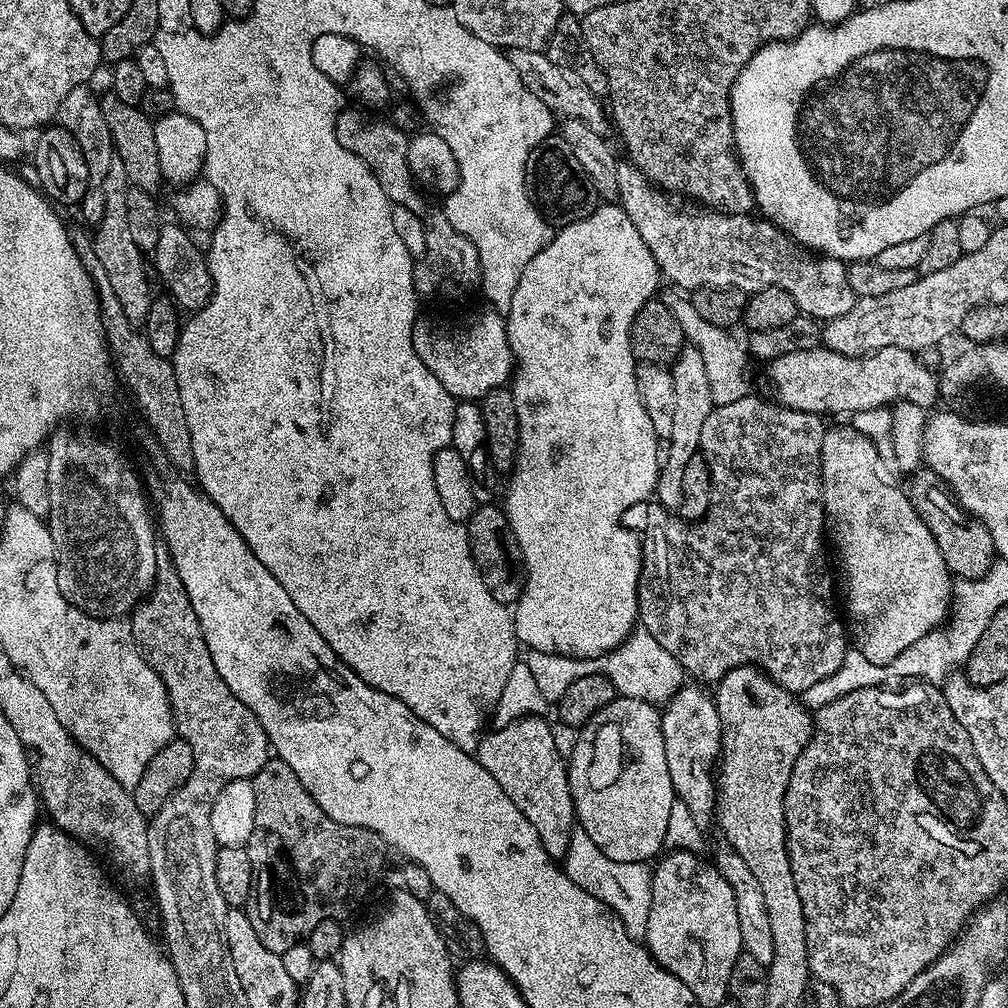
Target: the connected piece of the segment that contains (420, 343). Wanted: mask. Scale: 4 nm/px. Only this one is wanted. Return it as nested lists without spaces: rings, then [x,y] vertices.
[[[491,306],[453,320],[417,319],[412,328],[412,345],[414,354],[422,358],[422,366],[457,401],[479,401],[490,390],[505,387],[512,379],[514,357],[508,341],[508,325],[505,317]]]

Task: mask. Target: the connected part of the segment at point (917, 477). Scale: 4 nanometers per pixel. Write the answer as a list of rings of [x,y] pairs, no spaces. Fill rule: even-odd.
[[[921,466],[907,477],[906,491],[908,501],[914,506],[918,518],[926,522],[926,530],[934,534],[934,542],[938,542],[938,550],[942,550],[942,558],[946,562],[953,577],[968,580],[986,575],[993,561],[997,559],[996,547],[990,538],[990,530],[981,520],[971,516],[960,505],[948,483],[936,471]]]

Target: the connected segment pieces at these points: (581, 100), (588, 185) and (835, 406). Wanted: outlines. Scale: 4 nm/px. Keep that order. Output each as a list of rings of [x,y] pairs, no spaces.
[[[513,48],[507,53],[507,58],[514,70],[518,70],[518,78],[522,78],[526,90],[530,90],[530,94],[534,94],[534,98],[538,98],[553,114],[569,120],[581,120],[586,122],[586,126],[590,126],[590,130],[603,136],[609,135],[610,112],[605,101],[595,96],[590,86],[586,86],[586,82],[578,78],[578,74],[550,62],[547,51],[544,50],[535,52],[525,48]]]
[[[563,135],[547,136],[532,151],[526,180],[534,193],[535,203],[543,212],[545,220],[553,226],[563,226],[584,220],[598,207],[594,182],[590,182],[586,170],[582,170],[582,166],[578,166],[578,158],[574,158],[570,146],[566,146]]]
[[[823,346],[810,350],[798,350],[798,354],[782,354],[782,358],[771,361],[767,365],[768,376],[772,379],[772,388],[776,391],[775,399],[785,408],[802,410],[803,412],[872,412],[883,404],[892,406],[897,401],[916,403],[925,410],[938,400],[940,385],[937,373],[931,372],[920,361],[921,357],[910,350],[902,350],[898,346],[886,346],[877,352],[868,352],[864,356],[847,356]]]

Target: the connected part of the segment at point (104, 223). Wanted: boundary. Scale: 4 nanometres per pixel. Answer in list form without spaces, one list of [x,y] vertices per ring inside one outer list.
[[[114,162],[110,166],[110,174],[106,174],[106,178],[104,179],[104,183],[102,185],[102,191],[104,193],[104,213],[102,214],[102,218],[100,219],[100,223],[95,225],[94,232],[96,232],[96,236],[93,235],[91,237],[92,241],[92,249],[94,250],[94,254],[98,258],[98,262],[102,262],[102,270],[106,270],[106,278],[110,278],[110,290],[114,290],[114,298],[118,298],[118,306],[122,306],[122,314],[126,314],[126,318],[131,322],[133,326],[143,325],[144,319],[146,318],[146,314],[150,314],[150,306],[152,305],[152,301],[154,299],[154,293],[152,293],[152,288],[148,285],[148,272],[150,276],[150,270],[144,266],[144,260],[146,260],[145,253],[140,252],[138,250],[138,246],[134,242],[134,237],[130,235],[130,225],[126,223],[126,194],[129,190],[129,182],[126,178],[126,174],[122,170],[122,166],[118,162]]]

